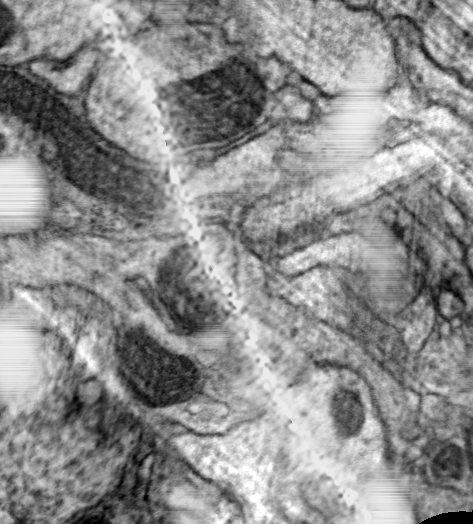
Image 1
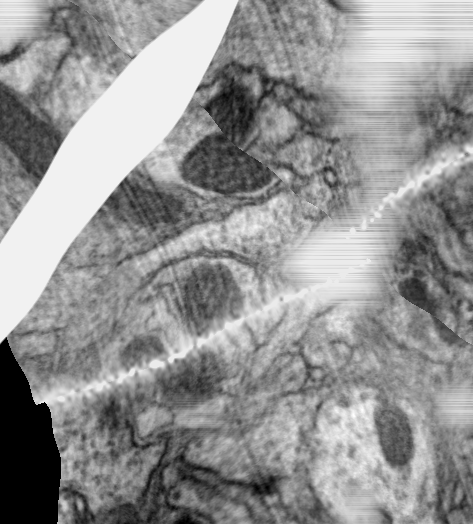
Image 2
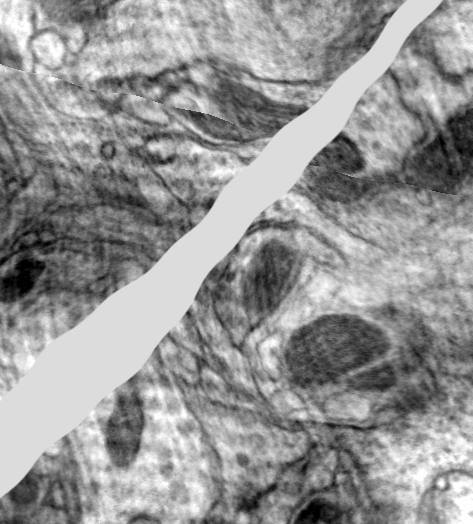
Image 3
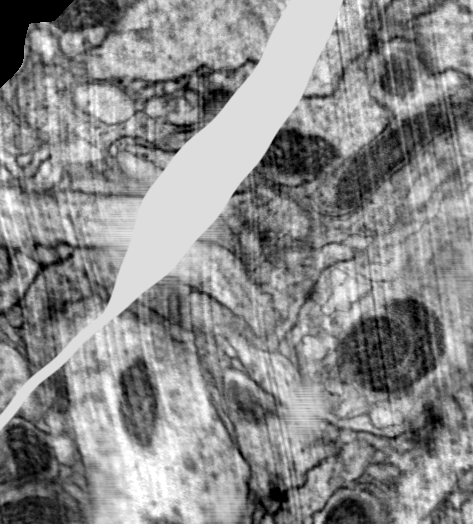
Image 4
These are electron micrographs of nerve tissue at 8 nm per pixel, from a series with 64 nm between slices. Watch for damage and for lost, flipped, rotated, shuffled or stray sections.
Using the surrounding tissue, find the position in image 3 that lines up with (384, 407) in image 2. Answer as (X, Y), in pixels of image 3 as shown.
(133, 410)

